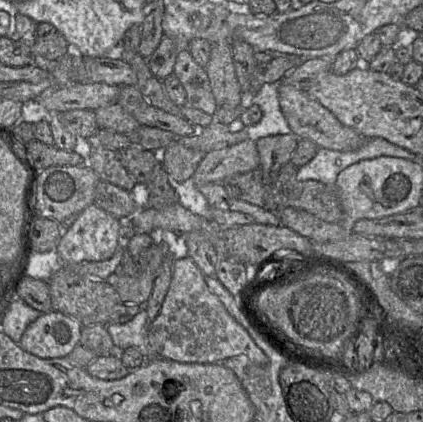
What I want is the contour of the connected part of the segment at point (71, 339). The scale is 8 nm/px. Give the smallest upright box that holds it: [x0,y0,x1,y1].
[18,310,81,358]

